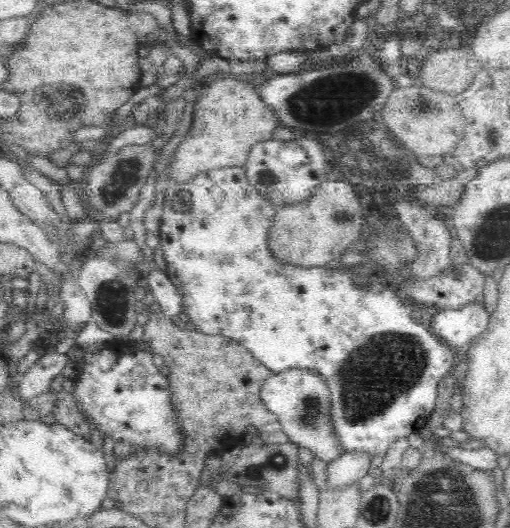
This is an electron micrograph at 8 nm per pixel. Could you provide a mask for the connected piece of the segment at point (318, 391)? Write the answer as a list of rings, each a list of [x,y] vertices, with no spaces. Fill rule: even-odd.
[[[291,369],[273,373],[262,386],[261,400],[277,417],[283,433],[302,453],[312,453],[322,461],[334,461],[342,454],[330,418],[330,390],[324,378],[312,370]]]

